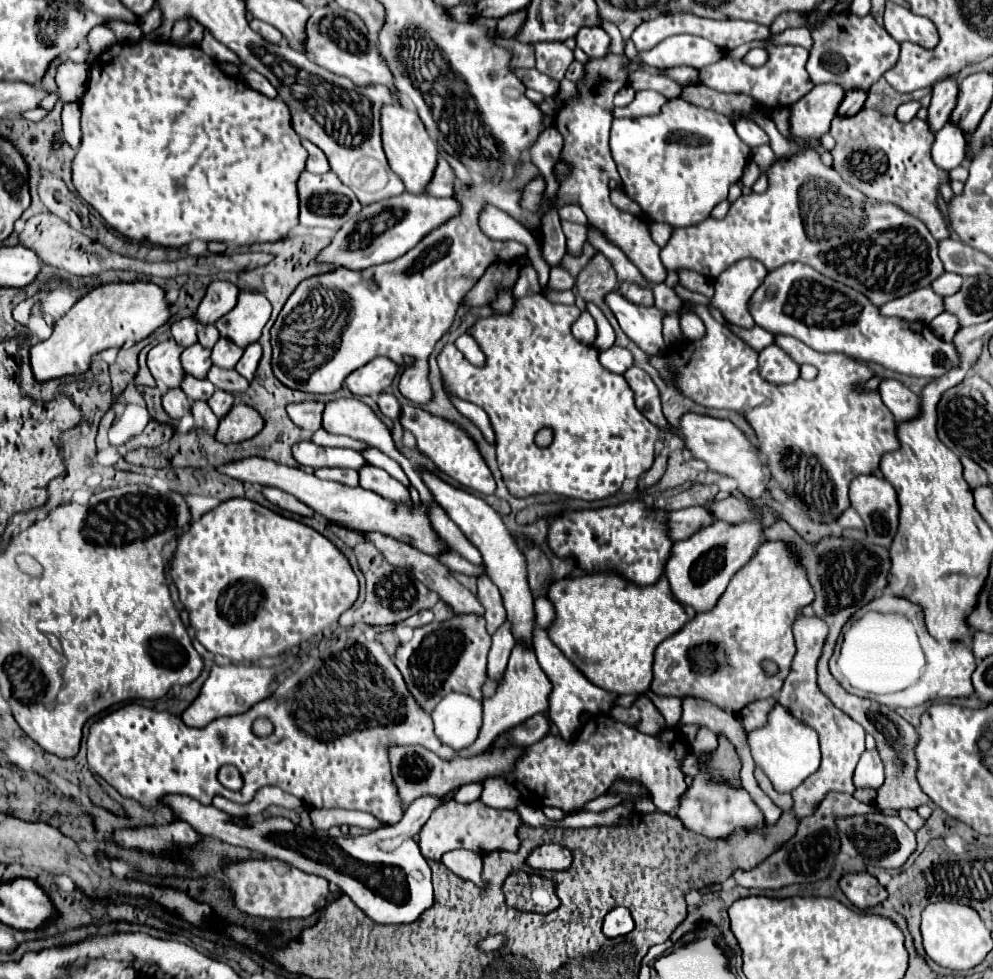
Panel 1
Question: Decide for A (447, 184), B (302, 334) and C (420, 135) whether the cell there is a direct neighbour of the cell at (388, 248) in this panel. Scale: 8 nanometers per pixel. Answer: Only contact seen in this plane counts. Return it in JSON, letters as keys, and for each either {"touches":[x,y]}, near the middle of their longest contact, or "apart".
{"A":{"touches":[439,197]},"B":{"touches":[411,247]},"C":{"touches":[415,193]}}

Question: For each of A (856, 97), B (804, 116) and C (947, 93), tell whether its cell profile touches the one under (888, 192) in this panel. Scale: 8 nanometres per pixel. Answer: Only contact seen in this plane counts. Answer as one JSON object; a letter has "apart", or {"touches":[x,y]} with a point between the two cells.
{"A":{"touches":[851,115]},"B":{"touches":[830,124]},"C":{"touches":[929,129]}}

